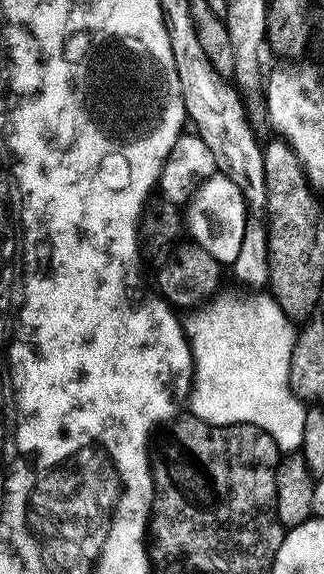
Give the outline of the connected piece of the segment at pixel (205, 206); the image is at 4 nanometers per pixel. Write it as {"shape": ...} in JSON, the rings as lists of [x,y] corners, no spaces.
{"shape":[[[225,178],[205,180],[184,208],[184,224],[187,229],[190,227],[189,239],[208,250],[208,254],[212,254],[212,258],[216,258],[223,266],[233,265],[240,253],[241,243],[248,234],[245,216],[246,204],[241,190],[235,182]]]}

